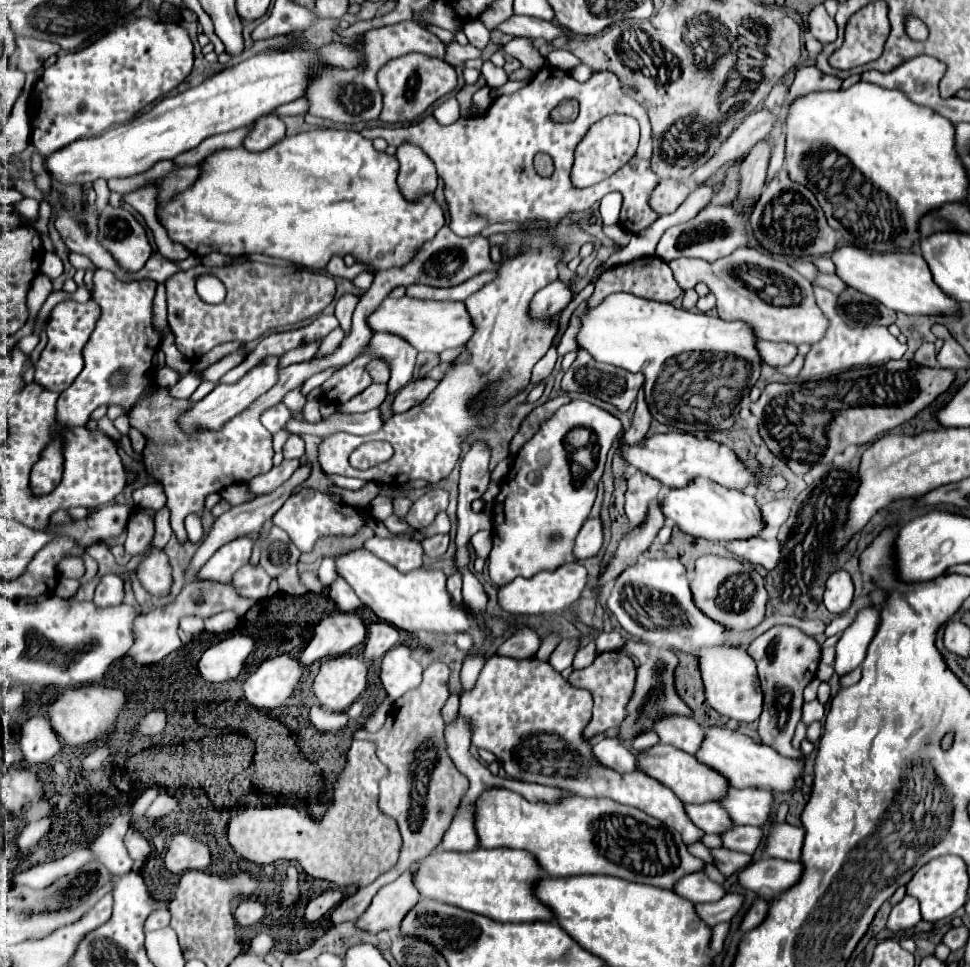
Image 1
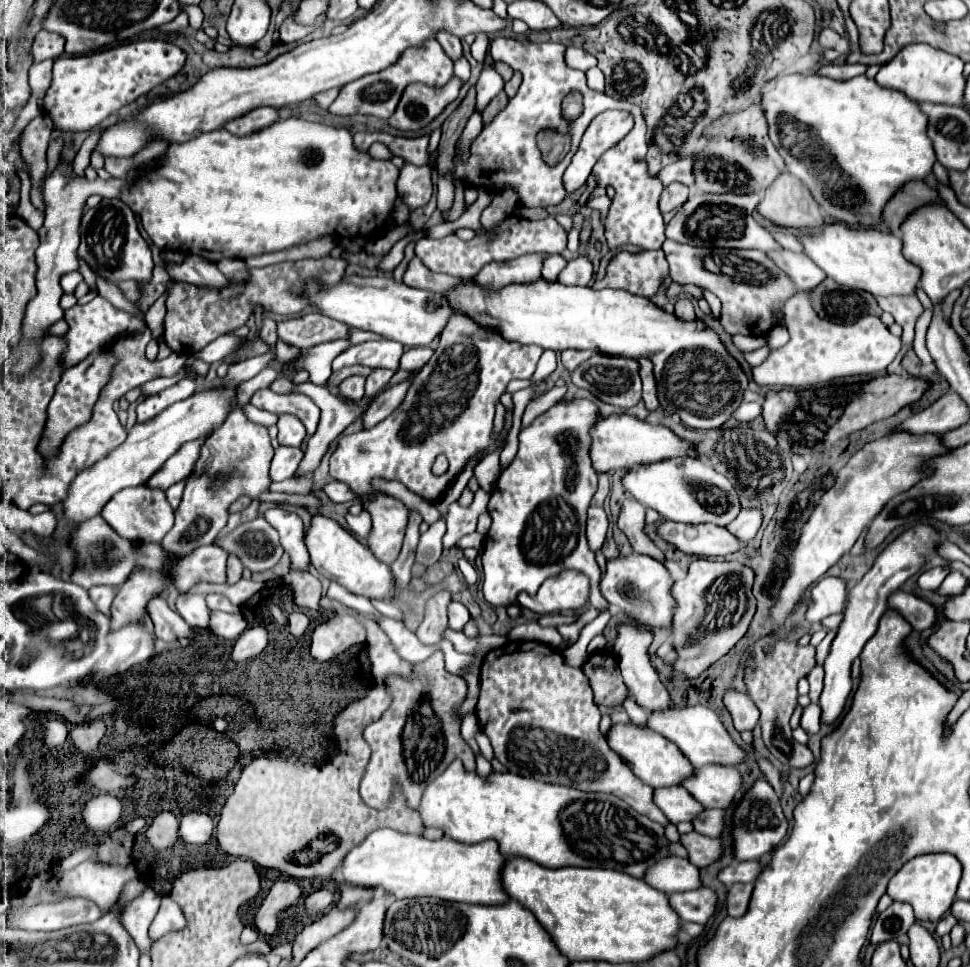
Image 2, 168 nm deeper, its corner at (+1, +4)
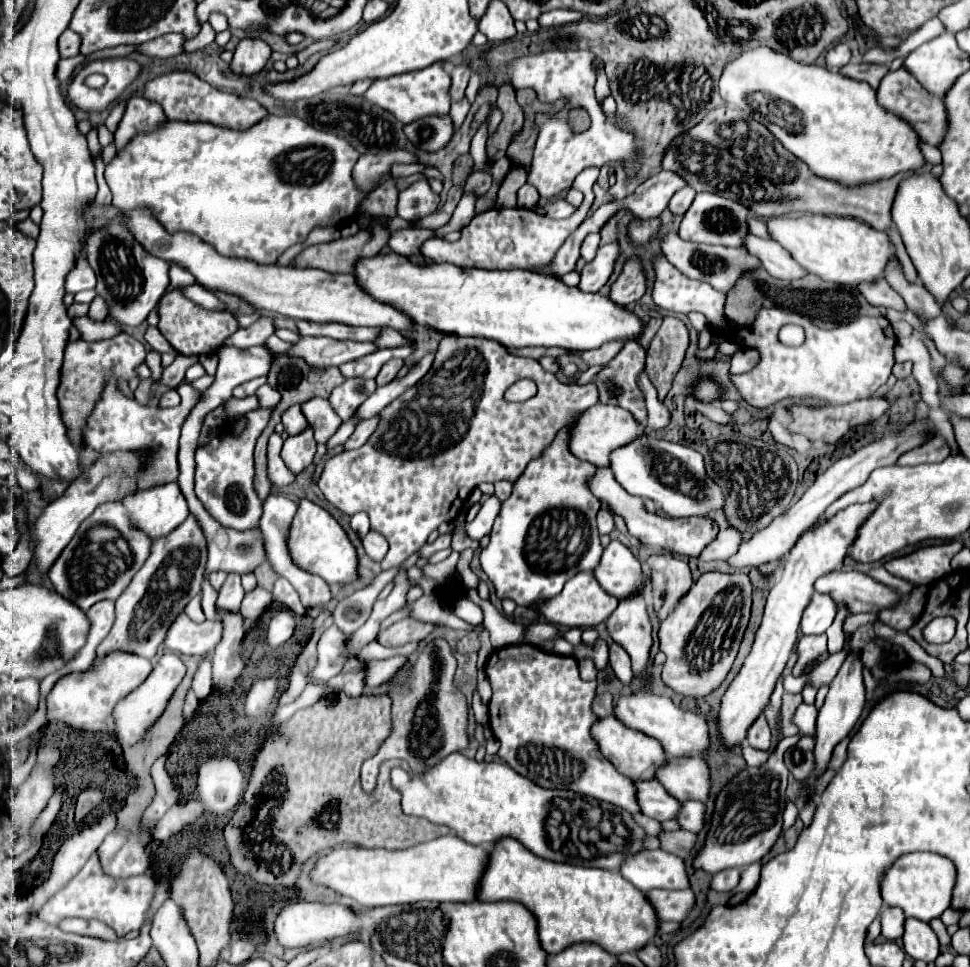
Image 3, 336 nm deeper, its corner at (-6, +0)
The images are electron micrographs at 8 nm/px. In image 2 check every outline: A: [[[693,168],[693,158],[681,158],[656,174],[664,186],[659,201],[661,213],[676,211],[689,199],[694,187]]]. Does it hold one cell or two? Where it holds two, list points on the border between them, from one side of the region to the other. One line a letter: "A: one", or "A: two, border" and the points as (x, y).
A: two, border (664, 187), (669, 183), (677, 181), (691, 189)

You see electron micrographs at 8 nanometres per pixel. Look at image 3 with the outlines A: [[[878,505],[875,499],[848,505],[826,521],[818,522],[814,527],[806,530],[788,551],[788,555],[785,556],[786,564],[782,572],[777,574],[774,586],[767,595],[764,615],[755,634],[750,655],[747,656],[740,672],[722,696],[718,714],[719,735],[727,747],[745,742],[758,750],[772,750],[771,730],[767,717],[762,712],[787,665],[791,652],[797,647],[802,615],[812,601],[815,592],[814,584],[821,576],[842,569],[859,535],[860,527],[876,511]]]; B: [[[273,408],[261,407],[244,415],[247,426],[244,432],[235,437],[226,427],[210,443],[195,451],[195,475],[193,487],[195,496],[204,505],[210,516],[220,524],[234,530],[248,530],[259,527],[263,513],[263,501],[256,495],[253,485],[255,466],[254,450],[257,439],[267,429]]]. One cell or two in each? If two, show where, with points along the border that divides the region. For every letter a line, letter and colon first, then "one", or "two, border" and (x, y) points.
A: two, border (762, 714), (747, 728), (744, 741)
B: one

